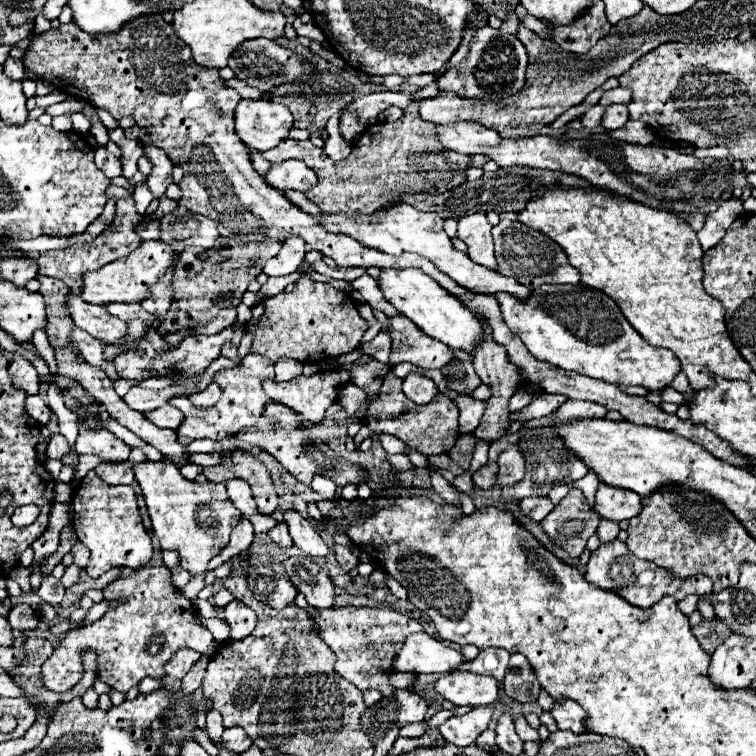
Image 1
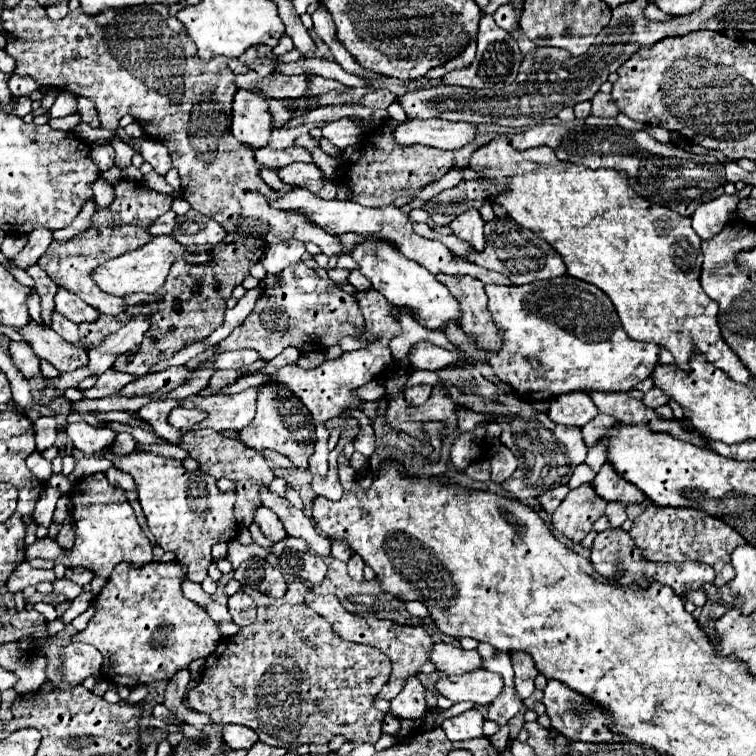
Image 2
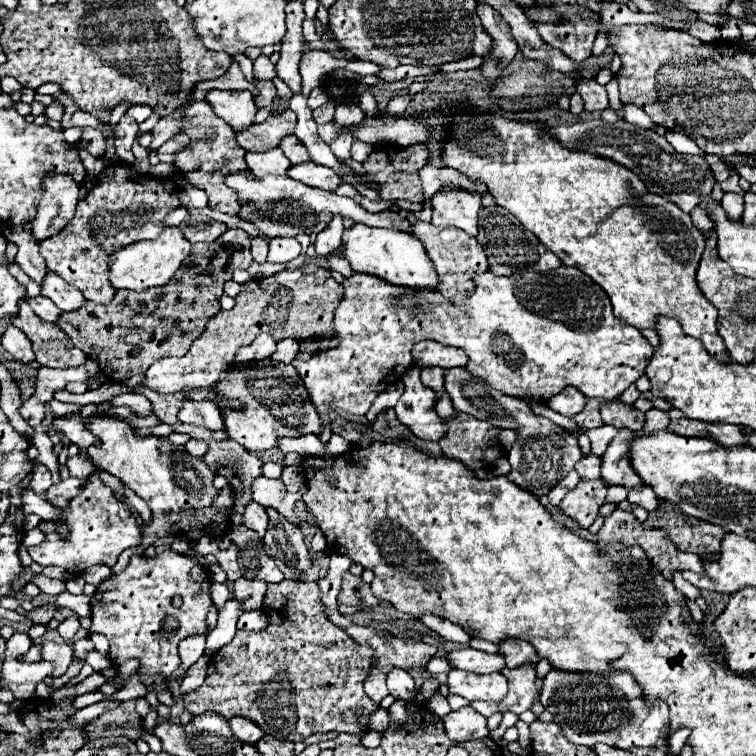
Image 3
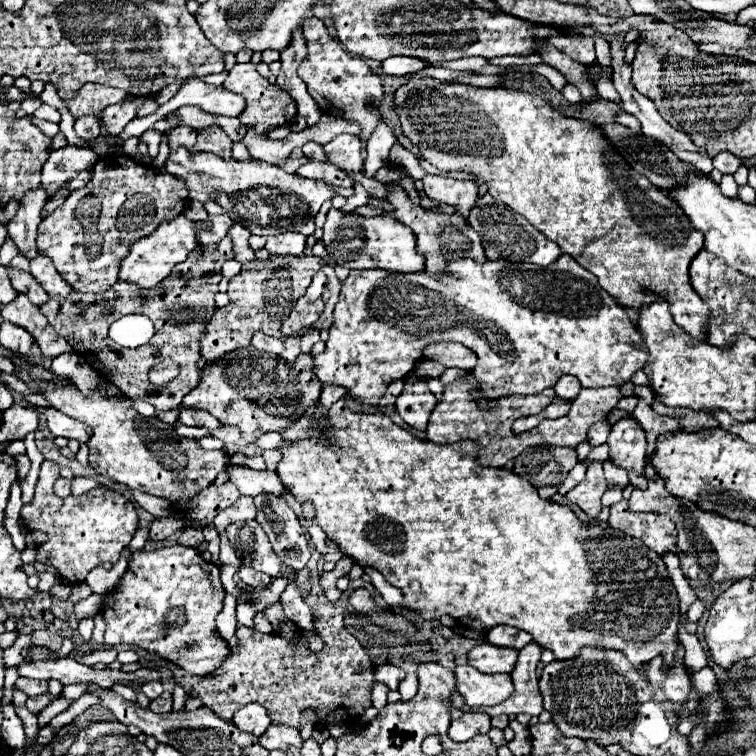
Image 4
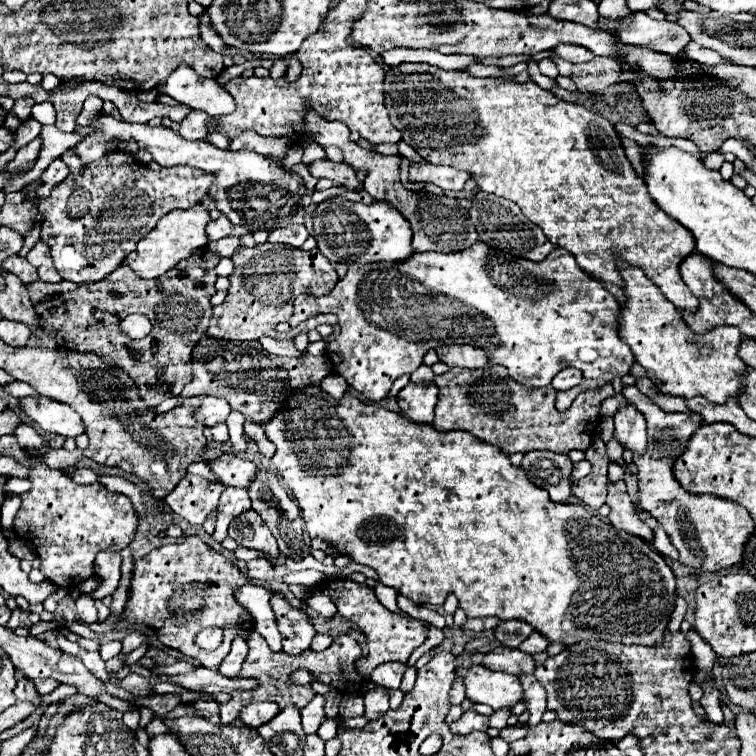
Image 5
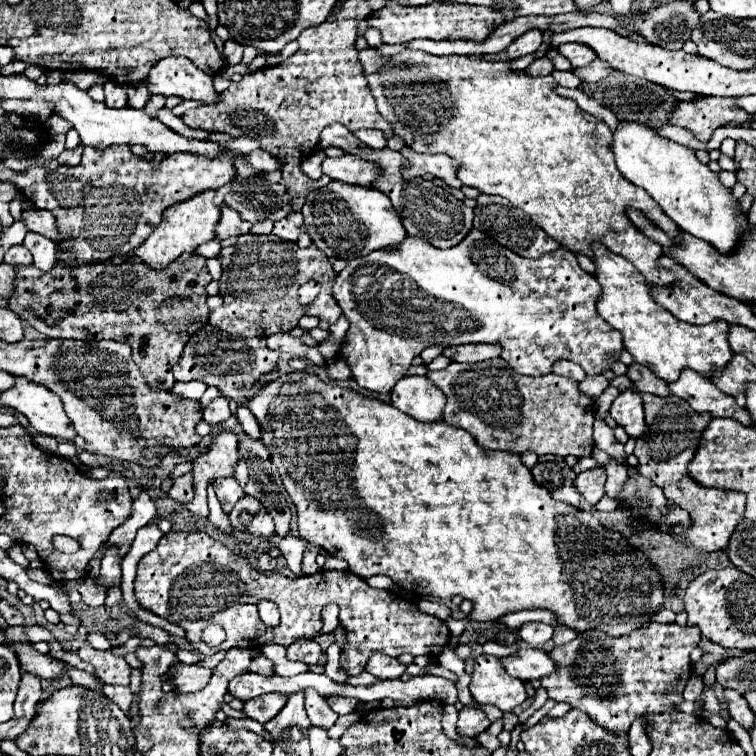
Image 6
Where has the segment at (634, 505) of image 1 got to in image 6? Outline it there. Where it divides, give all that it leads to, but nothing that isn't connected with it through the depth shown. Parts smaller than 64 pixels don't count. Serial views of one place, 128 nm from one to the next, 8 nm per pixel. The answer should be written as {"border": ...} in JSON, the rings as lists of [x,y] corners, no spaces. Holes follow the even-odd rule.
{"border":[[[622,392],[612,408],[610,408],[610,416],[616,420],[618,426],[622,426],[626,430],[626,434],[630,438],[640,438],[644,434],[644,410],[642,410],[642,398],[638,392]]]}

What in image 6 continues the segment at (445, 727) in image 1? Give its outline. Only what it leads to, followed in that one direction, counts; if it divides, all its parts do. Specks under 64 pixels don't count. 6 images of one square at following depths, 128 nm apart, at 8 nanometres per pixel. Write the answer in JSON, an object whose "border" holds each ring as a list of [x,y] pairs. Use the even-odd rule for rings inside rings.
{"border":[[[462,708],[460,716],[458,716],[458,734],[462,736],[478,736],[480,732],[484,732],[490,726],[490,720],[486,718],[486,714],[482,710],[476,708]]]}

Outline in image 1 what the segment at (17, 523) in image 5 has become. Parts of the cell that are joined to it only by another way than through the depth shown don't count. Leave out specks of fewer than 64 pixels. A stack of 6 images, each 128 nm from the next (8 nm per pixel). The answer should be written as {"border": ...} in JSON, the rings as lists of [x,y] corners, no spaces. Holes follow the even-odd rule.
{"border":[[[94,470],[86,474],[72,498],[74,506],[73,529],[78,540],[90,550],[88,576],[98,578],[114,566],[142,568],[152,558],[152,540],[144,530],[136,496],[130,486],[110,486],[96,476]]]}

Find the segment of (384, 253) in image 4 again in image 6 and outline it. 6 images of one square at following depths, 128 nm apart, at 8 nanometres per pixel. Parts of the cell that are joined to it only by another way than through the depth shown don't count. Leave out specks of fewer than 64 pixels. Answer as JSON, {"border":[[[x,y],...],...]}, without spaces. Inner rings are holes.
{"border":[[[330,182],[326,188],[308,194],[306,204],[302,206],[302,216],[312,242],[328,258],[360,258],[380,248],[394,248],[406,238],[404,226],[400,224],[400,216],[396,216],[396,210],[392,208],[388,196],[370,186]]]}

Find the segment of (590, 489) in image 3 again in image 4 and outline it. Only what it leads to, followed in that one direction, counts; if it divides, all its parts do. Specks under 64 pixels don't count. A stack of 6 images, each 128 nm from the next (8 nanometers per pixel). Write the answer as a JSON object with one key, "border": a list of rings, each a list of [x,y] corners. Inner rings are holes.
{"border":[[[592,462],[588,464],[588,472],[586,472],[586,478],[576,486],[572,488],[566,498],[568,502],[572,504],[578,504],[588,518],[596,518],[602,510],[602,494],[606,492],[606,480],[604,480],[604,470],[602,470],[602,464],[598,462]]]}

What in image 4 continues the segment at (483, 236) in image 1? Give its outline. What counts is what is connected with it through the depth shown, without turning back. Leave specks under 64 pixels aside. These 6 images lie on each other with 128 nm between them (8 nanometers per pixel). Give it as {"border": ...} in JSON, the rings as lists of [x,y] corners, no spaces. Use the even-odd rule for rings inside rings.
{"border":[[[424,176],[424,192],[430,200],[438,204],[448,204],[458,208],[456,214],[468,220],[470,210],[476,206],[478,200],[478,184],[472,180],[456,180],[456,178],[442,178],[442,176]]]}

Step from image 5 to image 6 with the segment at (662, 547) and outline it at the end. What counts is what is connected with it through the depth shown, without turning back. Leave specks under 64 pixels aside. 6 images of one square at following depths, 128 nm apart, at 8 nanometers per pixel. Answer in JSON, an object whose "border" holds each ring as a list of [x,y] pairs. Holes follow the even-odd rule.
{"border":[[[596,418],[594,420],[594,444],[604,450],[606,454],[610,454],[616,462],[626,464],[626,452],[624,452],[624,444],[618,444],[616,438],[614,438],[614,430],[602,420],[602,418]]]}

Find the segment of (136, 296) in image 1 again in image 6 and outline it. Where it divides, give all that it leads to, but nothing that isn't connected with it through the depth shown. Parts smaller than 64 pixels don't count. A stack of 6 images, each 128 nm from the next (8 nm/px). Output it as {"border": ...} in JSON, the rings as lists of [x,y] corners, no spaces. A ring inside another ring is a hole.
{"border":[[[202,192],[190,200],[170,206],[164,210],[162,222],[152,230],[140,248],[134,250],[134,256],[148,264],[152,270],[164,270],[172,260],[184,252],[194,252],[200,244],[214,240],[214,228],[220,220],[220,208],[214,204],[214,192]]]}

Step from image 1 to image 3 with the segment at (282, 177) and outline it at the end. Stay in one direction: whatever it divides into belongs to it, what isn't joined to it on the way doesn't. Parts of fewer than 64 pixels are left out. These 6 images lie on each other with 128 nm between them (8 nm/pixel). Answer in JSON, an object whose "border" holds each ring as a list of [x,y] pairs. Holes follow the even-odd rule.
{"border":[[[304,162],[304,164],[290,166],[286,176],[294,178],[306,186],[322,188],[322,190],[336,190],[336,186],[342,182],[342,178],[332,168],[320,166],[316,162]]]}

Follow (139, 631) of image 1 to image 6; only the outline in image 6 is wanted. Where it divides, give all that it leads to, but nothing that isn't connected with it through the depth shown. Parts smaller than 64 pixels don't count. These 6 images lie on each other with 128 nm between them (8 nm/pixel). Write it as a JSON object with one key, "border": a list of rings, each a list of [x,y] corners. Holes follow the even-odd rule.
{"border":[[[168,532],[162,536],[158,546],[138,562],[134,592],[144,610],[182,626],[186,640],[204,654],[212,654],[212,650],[200,642],[200,634],[208,624],[220,624],[226,630],[226,640],[214,648],[214,652],[234,646],[260,648],[266,642],[288,648],[300,638],[312,640],[322,628],[320,610],[324,604],[336,602],[340,606],[340,624],[346,628],[348,640],[340,656],[342,670],[348,676],[360,674],[374,652],[392,658],[404,652],[412,656],[438,656],[450,640],[450,630],[440,618],[420,612],[416,604],[410,604],[402,596],[370,588],[356,574],[320,570],[312,576],[288,578],[278,572],[258,572],[250,568],[246,558],[236,556],[204,532]],[[262,598],[276,602],[280,610],[282,622],[274,630],[268,630],[256,612],[256,604]]]}

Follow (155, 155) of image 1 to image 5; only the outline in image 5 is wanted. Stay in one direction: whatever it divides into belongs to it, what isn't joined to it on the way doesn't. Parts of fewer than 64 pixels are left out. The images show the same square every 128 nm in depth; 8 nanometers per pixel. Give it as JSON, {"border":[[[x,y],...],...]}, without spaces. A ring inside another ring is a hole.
{"border":[[[190,112],[188,118],[180,124],[180,130],[178,134],[186,140],[204,140],[206,138],[206,132],[208,132],[208,122],[212,118],[204,112]]]}

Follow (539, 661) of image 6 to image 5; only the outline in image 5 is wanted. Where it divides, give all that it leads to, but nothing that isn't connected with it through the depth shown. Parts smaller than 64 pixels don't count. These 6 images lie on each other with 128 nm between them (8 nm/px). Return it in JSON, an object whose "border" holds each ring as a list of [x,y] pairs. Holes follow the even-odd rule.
{"border":[[[504,646],[488,650],[482,658],[482,666],[490,668],[490,670],[514,674],[514,676],[534,674],[534,670],[536,670],[532,656],[524,654],[522,650],[512,650],[512,648],[504,648]]]}

